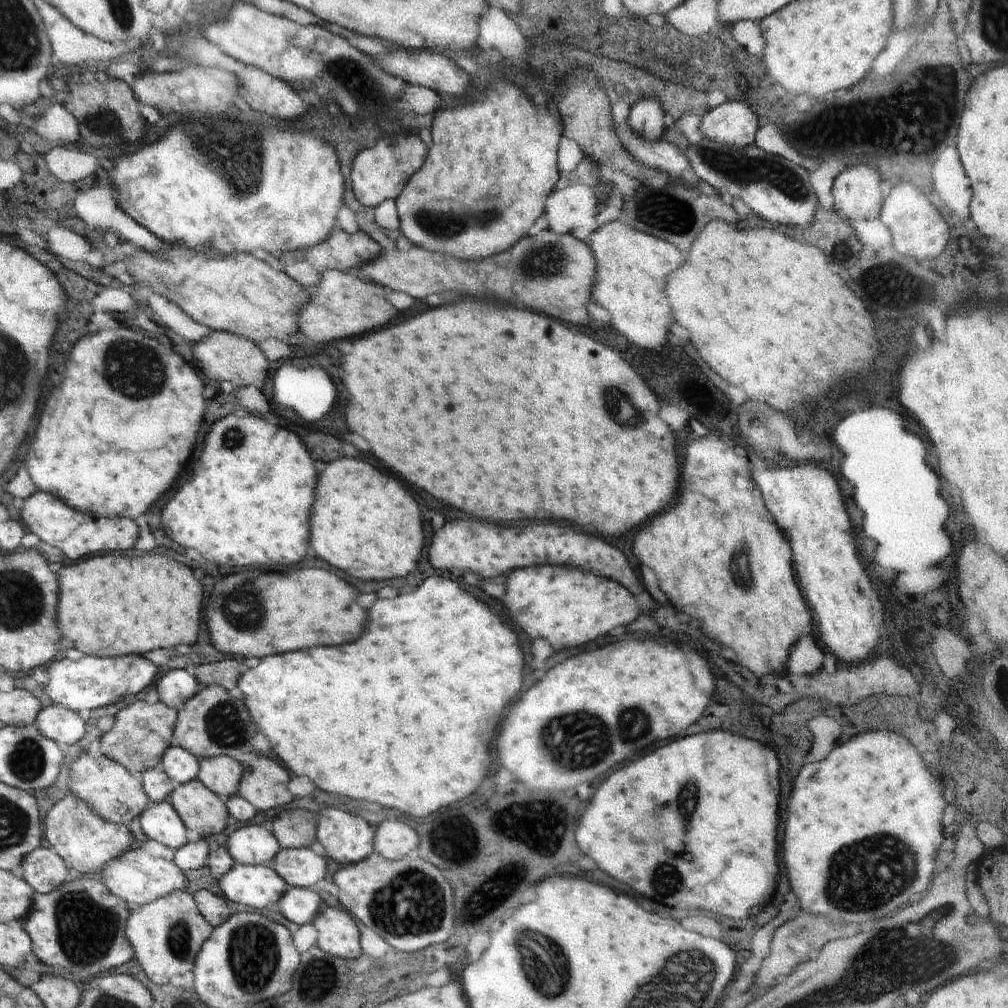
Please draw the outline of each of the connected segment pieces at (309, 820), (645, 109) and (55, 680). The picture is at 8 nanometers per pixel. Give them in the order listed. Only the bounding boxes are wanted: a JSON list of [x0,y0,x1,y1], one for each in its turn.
[[271,809,317,848],[627,98,665,142],[43,655,158,713]]

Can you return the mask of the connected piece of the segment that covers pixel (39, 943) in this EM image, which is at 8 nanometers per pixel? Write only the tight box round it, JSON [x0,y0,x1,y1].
[22,879,134,978]

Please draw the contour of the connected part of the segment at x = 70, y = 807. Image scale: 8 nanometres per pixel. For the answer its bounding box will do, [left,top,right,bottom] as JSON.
[44,792,133,874]

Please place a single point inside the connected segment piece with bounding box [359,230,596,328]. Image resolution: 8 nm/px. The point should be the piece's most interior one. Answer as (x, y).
(553, 273)

